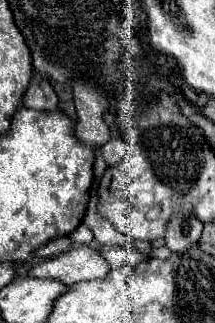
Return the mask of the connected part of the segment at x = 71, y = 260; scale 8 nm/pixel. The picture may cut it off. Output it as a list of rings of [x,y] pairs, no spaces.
[[[73,248],[69,252],[59,254],[57,258],[49,258],[41,264],[37,264],[29,276],[31,278],[53,278],[63,282],[65,286],[71,286],[81,280],[97,280],[105,278],[109,272],[109,264],[97,254],[93,248]]]

